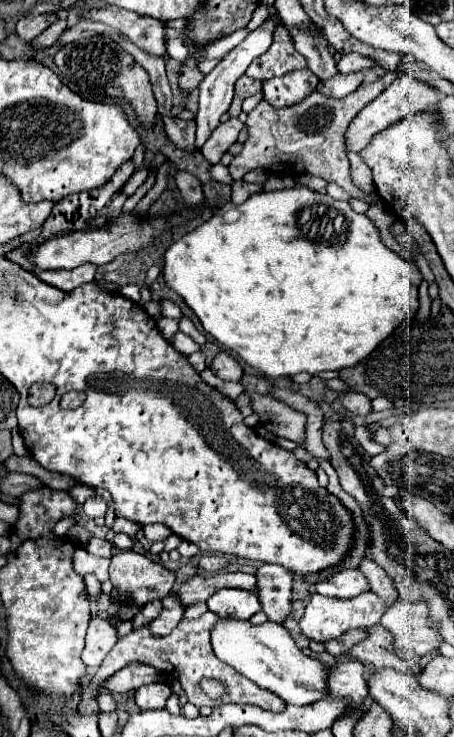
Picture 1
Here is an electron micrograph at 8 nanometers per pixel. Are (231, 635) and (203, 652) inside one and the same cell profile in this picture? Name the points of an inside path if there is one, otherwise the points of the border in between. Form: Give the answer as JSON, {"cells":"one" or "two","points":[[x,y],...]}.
{"cells":"two","points":[[218,618],[217,624],[211,631],[211,643],[215,655],[223,663],[230,665],[235,671],[238,671],[241,675],[257,684]]}

